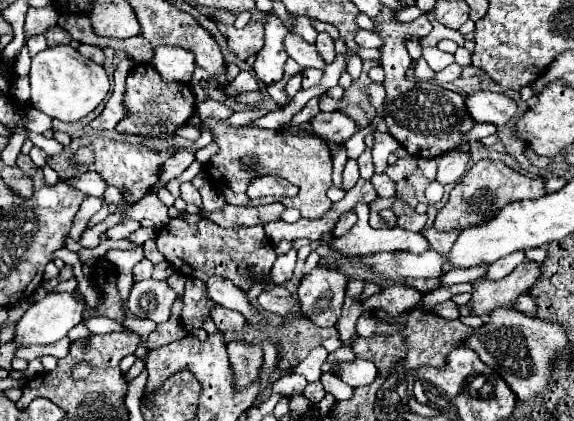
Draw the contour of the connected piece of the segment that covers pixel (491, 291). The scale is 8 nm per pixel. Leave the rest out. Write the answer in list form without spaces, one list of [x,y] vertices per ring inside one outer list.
[[[524,261],[504,279],[498,281],[476,279],[472,301],[460,307],[460,315],[482,317],[482,315],[490,315],[496,307],[512,307],[520,295],[532,289],[536,277],[540,277],[540,265],[534,261]]]

